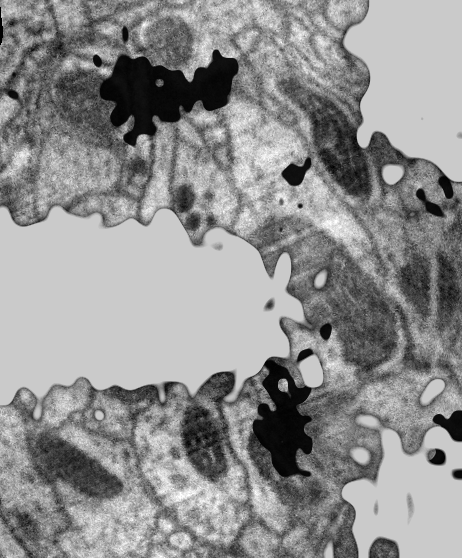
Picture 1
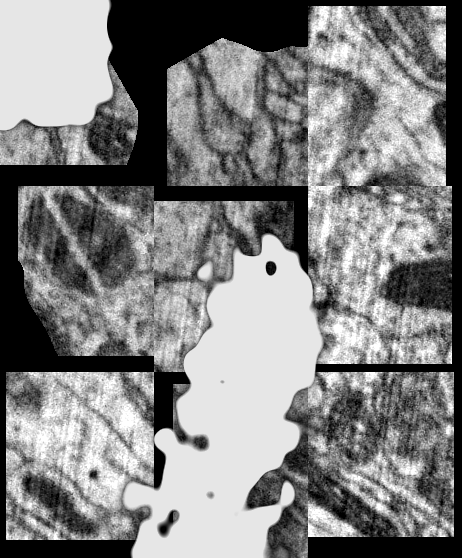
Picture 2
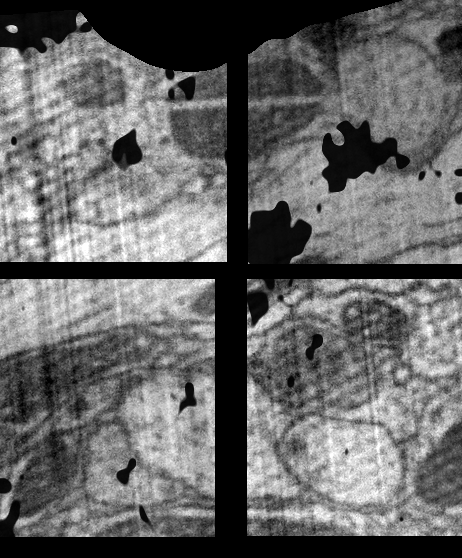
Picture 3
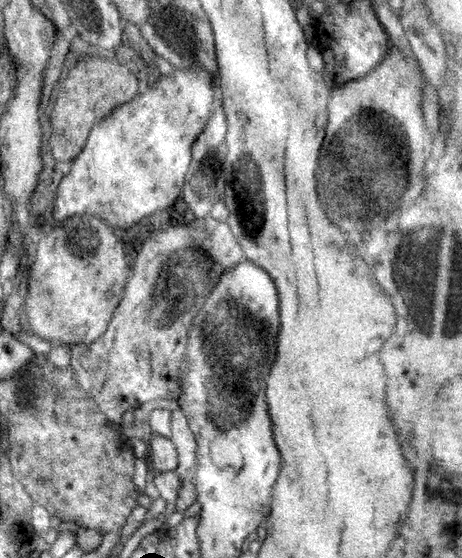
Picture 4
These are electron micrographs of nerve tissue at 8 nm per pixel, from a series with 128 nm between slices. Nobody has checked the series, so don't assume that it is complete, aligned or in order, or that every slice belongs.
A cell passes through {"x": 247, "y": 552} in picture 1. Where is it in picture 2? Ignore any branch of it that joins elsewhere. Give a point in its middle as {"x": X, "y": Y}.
{"x": 218, "y": 129}

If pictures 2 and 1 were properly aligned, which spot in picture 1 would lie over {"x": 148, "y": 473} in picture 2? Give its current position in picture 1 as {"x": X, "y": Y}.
{"x": 247, "y": 128}

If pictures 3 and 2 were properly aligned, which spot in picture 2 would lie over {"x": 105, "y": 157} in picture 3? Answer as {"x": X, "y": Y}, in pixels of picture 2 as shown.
{"x": 14, "y": 520}

